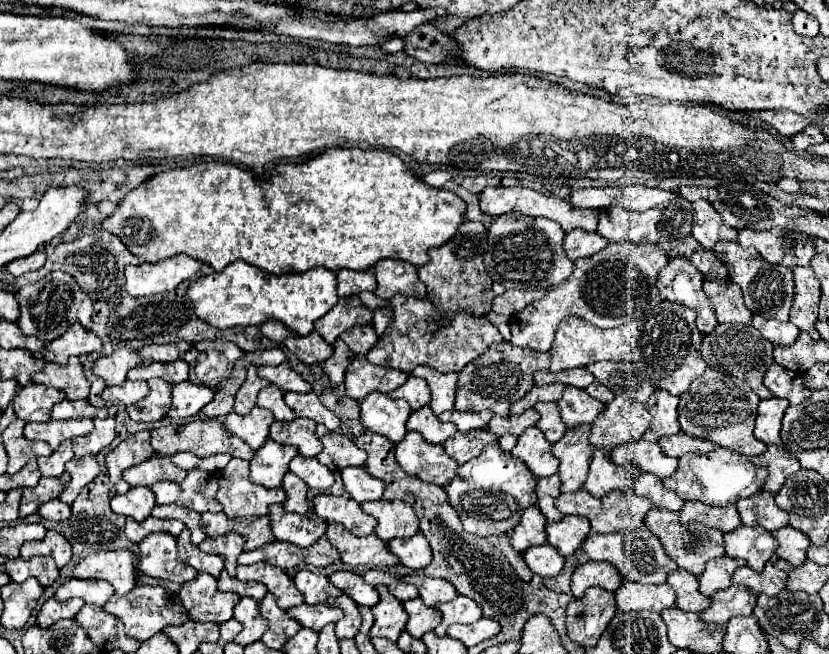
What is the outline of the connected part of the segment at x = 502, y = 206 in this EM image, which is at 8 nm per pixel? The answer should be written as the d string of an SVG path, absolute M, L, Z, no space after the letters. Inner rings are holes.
M515 186L515 188L485 188L479 194L479 206L481 206L481 212L489 214L489 216L501 216L501 214L507 214L507 212L521 212L521 214L527 214L527 216L543 216L543 218L559 222L563 232L571 232L575 228L595 232L597 222L599 222L599 212L593 210L593 208L587 208L587 210L573 208L567 200L561 200L561 198L555 198L555 196L545 196L541 192L535 192L531 188L521 188L521 186Z

